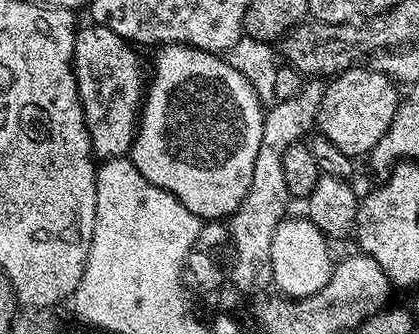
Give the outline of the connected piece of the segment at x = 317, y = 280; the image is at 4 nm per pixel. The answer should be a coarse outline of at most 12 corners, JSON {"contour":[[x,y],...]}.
{"contour":[[285,217],[270,245],[271,282],[304,299],[324,287],[334,258],[306,217]]}

